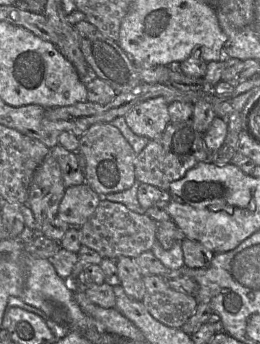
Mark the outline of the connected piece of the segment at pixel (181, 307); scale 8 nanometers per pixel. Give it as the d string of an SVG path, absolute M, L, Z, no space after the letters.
M162 276L143 278L145 294L142 304L162 324L181 328L193 315L199 302L193 295L175 291Z

